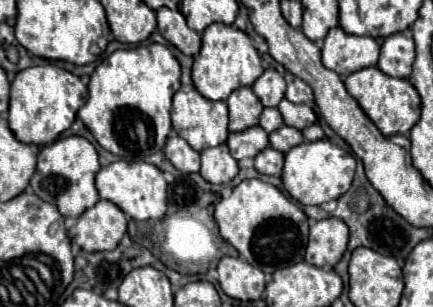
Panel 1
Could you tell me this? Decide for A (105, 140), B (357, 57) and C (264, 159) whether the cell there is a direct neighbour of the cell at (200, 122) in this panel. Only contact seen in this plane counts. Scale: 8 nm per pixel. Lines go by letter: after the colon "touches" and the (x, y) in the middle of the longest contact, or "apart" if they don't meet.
A: touches (170, 109)
B: apart
C: apart

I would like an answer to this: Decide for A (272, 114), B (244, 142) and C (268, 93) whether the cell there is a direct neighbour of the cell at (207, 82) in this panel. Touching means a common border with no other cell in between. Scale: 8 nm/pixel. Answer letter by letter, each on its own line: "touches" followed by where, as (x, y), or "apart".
A: apart
B: apart
C: touches (259, 76)

